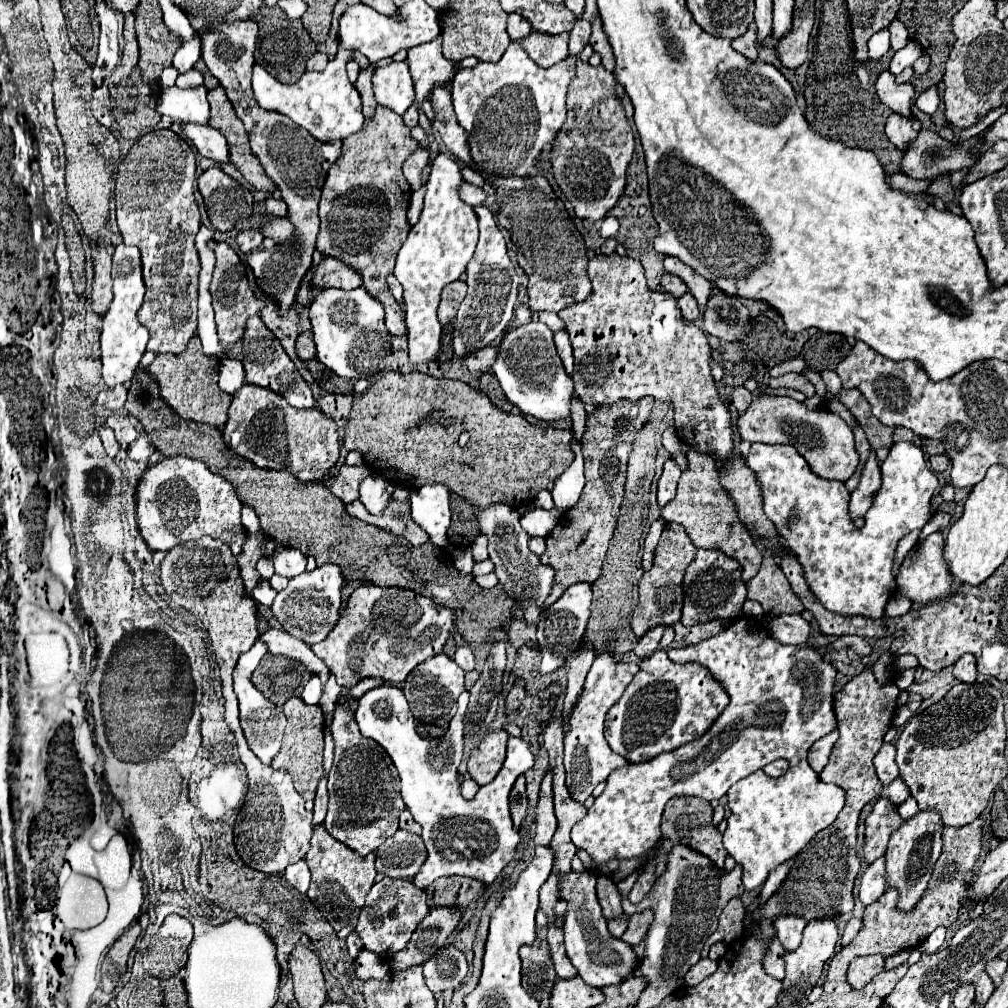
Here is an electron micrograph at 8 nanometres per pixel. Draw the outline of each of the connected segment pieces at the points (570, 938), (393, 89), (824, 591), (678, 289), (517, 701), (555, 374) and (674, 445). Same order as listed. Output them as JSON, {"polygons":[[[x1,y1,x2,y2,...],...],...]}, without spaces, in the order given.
{"polygons":[[[574,872,560,880,558,884,560,900,568,902,564,914,564,948,566,956,590,986,602,988,608,984,622,982,636,966,636,954,628,944,622,944,620,938,614,938,606,928,606,918,602,916,598,898,596,898,596,876,592,872]],[[392,62,385,67,377,67,372,76,372,84,378,104,400,116,414,102,414,86,406,62]],[[896,442,890,448,881,466,882,488,878,490,870,510,864,516,864,526,874,526,874,532,862,532,856,528,848,514,848,490,842,482,820,480,810,472,806,460,792,446,770,446,770,444,752,444,746,464,756,472,758,482,764,492,764,512,774,522,780,536,786,540,790,552,802,564,806,582,810,590,818,596,824,608,838,612,842,616,866,616,872,620,884,618,884,608,890,596,896,592,896,582,892,574,894,554,898,542,912,530,922,528,930,518,930,500,938,488,936,474,928,468,924,452,912,442]],[[664,274,662,276,662,288,668,294,672,294,674,298,680,298,680,296,684,296,688,292,688,286,678,276,674,276,674,274]],[[516,678,514,686,510,688,510,692,506,696,506,706,504,706,506,714,514,714,518,710,518,706,522,704,522,700,524,700,524,680]],[[528,322,518,328,508,328,504,340,498,346,492,374,498,378,506,398,514,402,522,414,534,416,538,420,558,420,570,416,570,398,574,384,562,368,552,340,552,330,546,324]],[[674,426,664,430,664,434,662,434,662,444,664,444,664,448,672,454,672,458,680,464,680,468,684,470,684,468,686,468,686,456,680,452,682,442,680,442,680,438,678,438,678,434,676,434,676,428,674,428]]]}

